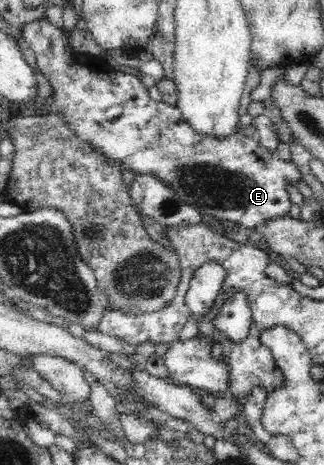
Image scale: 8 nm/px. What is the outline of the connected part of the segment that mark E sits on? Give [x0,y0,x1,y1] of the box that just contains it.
[21,19,304,232]

